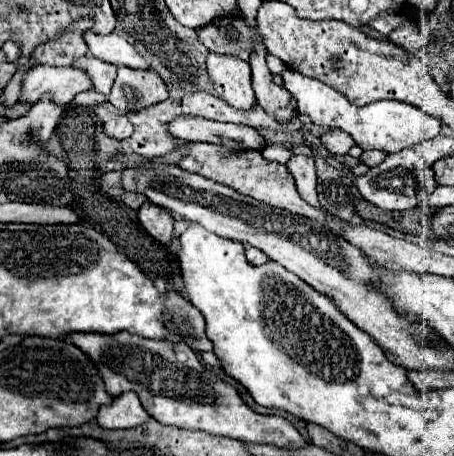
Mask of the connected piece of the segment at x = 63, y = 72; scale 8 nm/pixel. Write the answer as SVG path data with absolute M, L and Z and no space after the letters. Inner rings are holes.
M36 65L22 79L22 91L18 103L34 105L44 95L50 95L56 105L68 105L76 93L92 87L88 75L74 67L50 67Z

